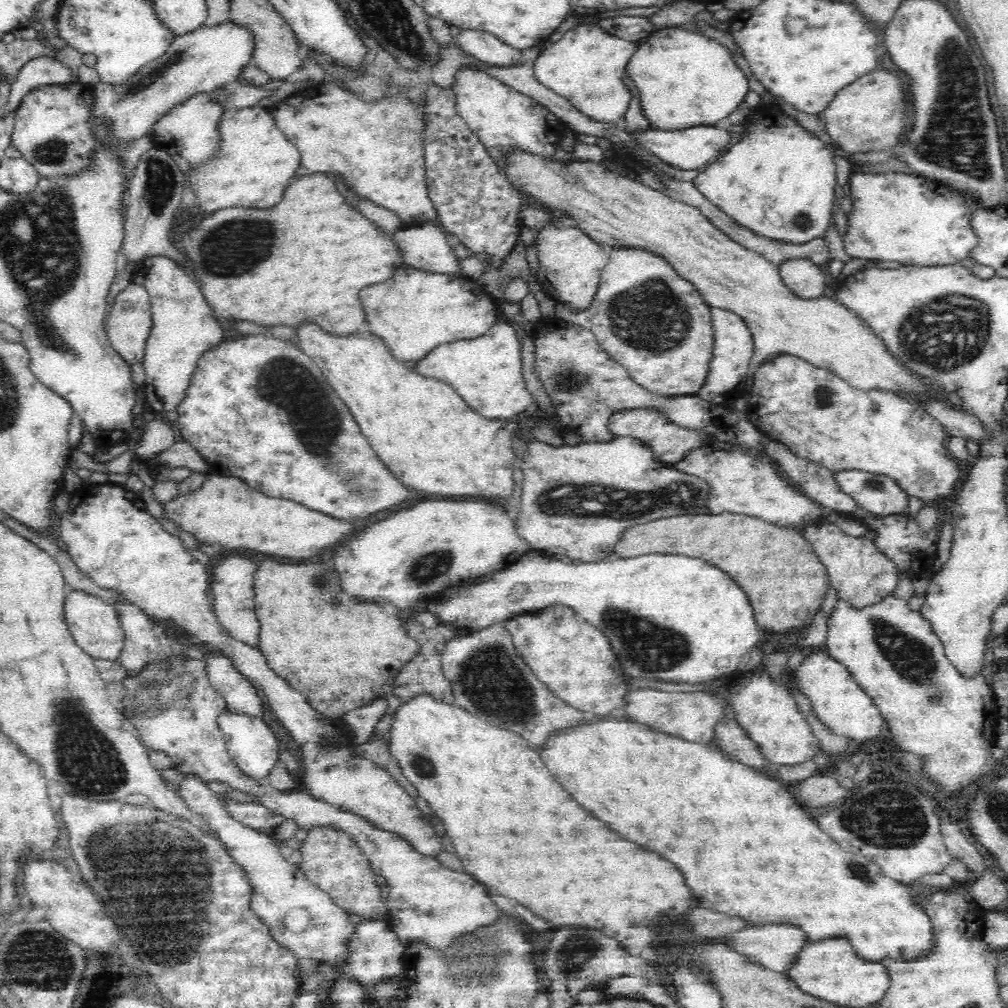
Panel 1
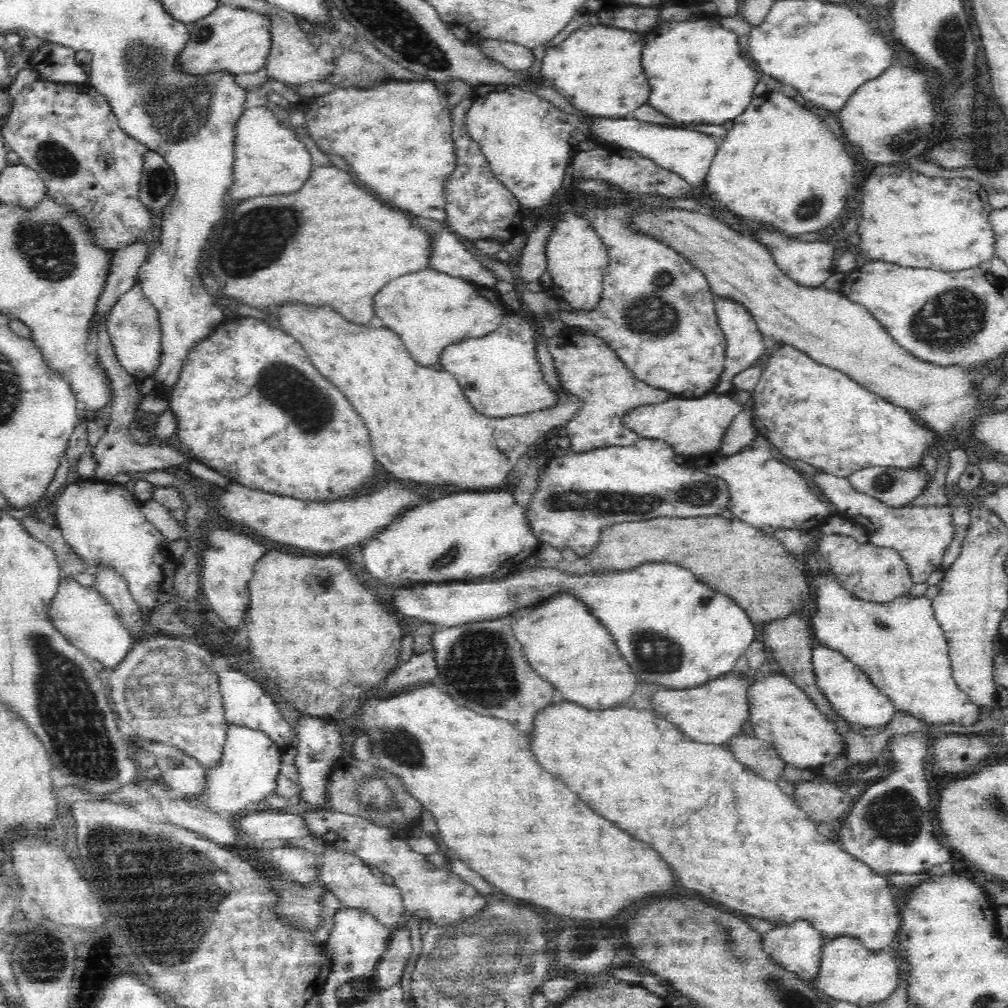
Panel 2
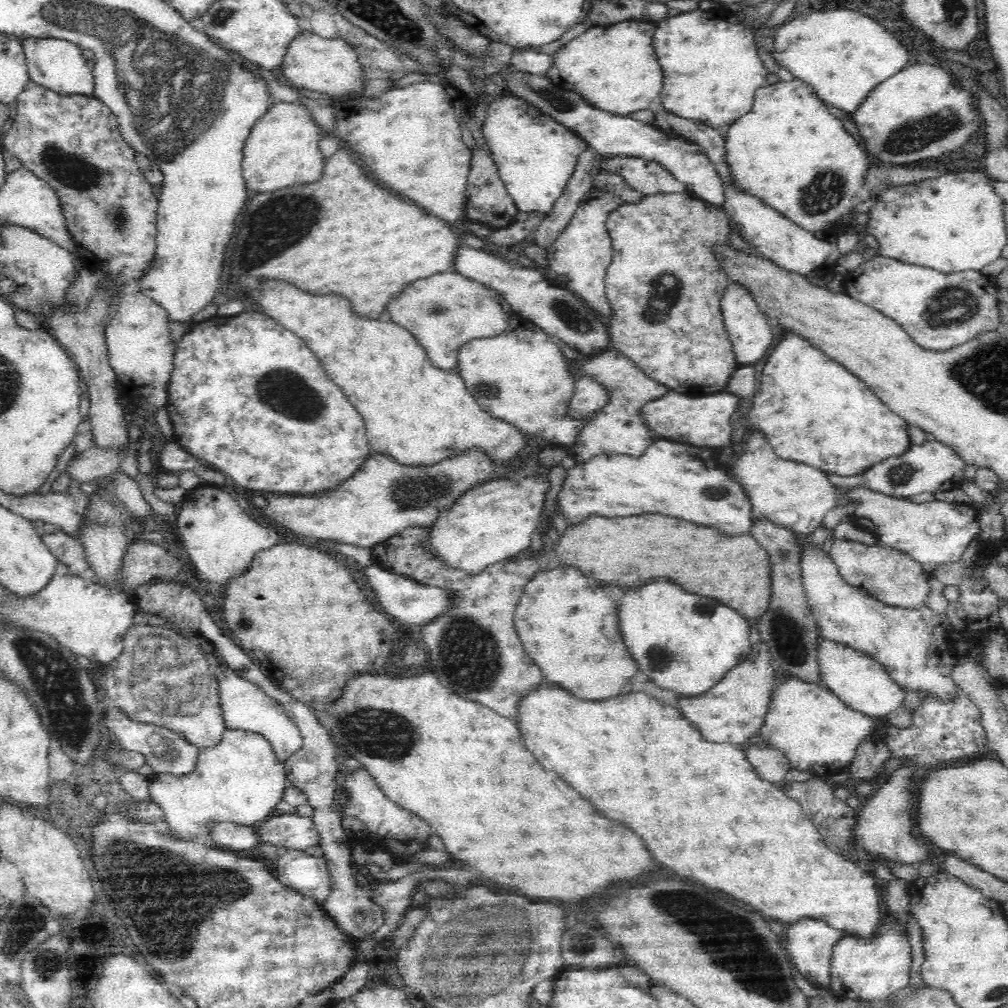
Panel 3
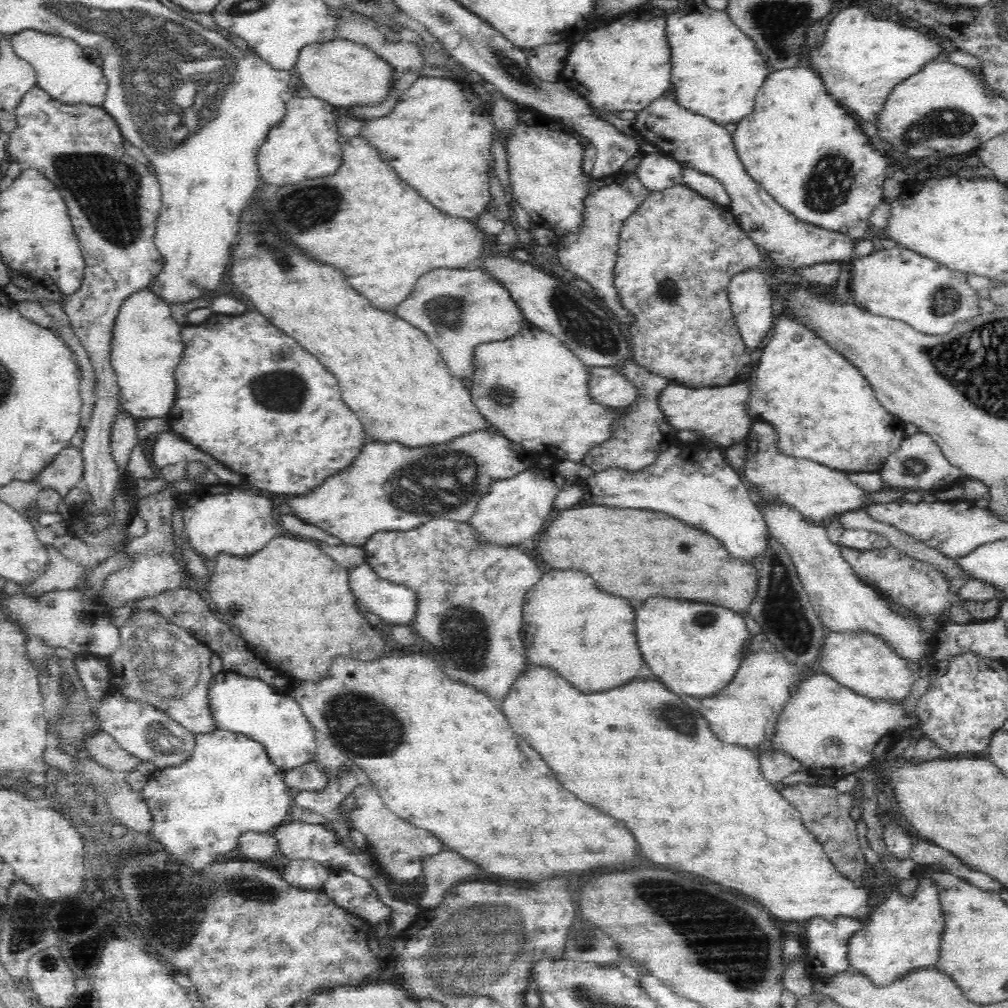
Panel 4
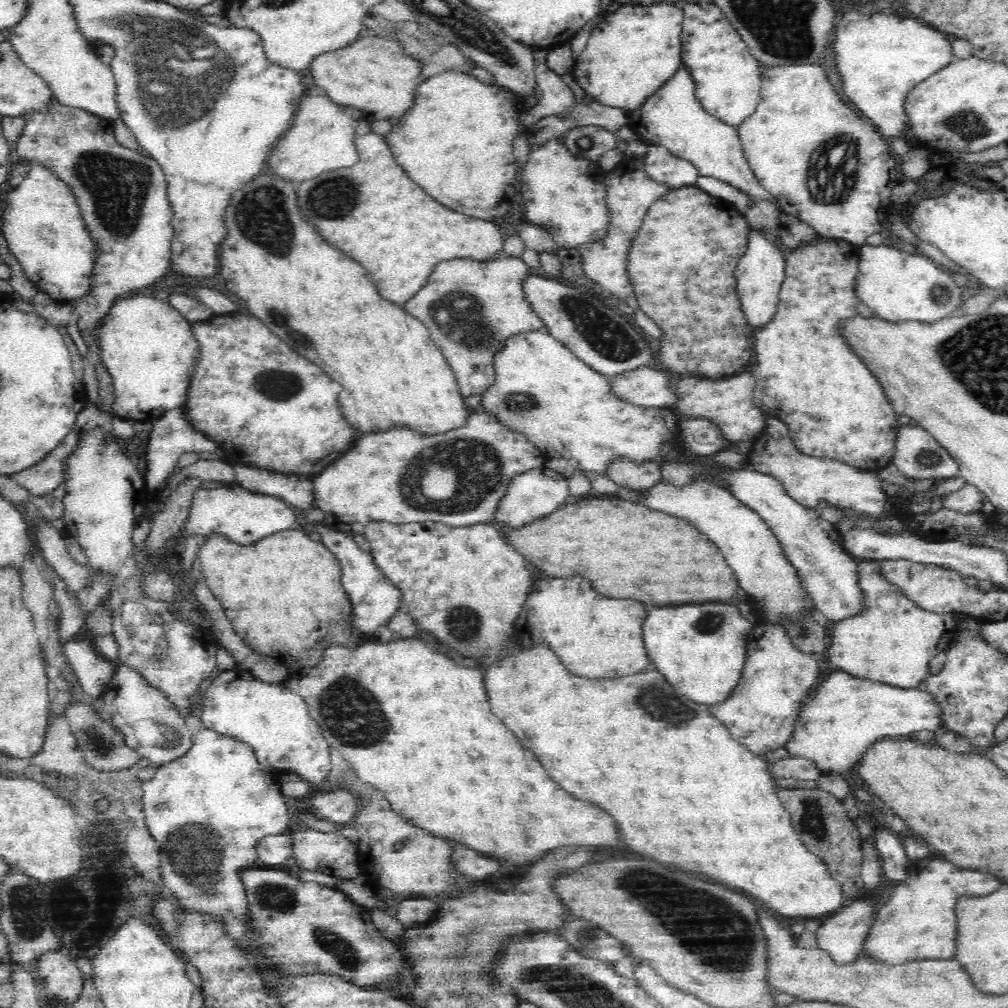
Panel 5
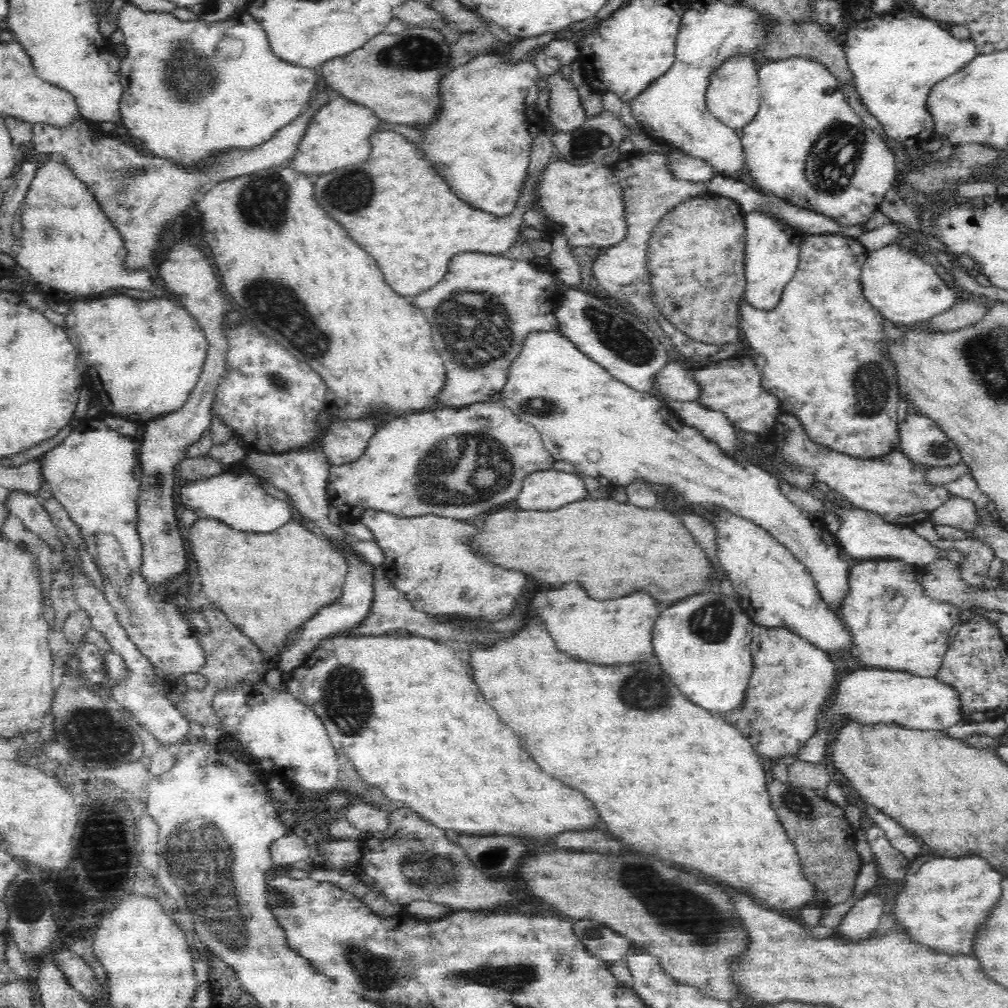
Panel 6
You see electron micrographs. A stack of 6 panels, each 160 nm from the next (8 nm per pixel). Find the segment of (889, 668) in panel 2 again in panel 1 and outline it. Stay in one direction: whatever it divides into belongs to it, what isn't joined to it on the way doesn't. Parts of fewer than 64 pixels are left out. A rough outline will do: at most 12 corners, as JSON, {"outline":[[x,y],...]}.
{"outline":[[838,596],[823,648],[946,794],[995,774],[1000,716],[921,611]]}

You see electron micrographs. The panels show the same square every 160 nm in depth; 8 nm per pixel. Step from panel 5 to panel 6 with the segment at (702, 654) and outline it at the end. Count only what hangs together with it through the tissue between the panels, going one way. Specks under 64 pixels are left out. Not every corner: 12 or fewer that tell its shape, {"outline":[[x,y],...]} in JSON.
{"outline":[[702,591],[661,612],[653,647],[692,703],[742,706],[755,622]]}

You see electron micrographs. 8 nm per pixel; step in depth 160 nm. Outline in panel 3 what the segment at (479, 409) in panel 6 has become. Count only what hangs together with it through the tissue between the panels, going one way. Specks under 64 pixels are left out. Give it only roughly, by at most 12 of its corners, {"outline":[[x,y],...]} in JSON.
{"outline":[[482,447],[434,464],[370,454],[336,486],[270,498],[277,528],[372,548],[430,527],[500,472]]}

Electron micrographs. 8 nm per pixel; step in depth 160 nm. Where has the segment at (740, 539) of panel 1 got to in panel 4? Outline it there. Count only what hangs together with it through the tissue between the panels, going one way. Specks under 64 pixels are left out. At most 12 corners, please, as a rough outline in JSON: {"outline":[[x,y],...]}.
{"outline":[[570,508],[533,549],[622,598],[746,613],[758,567],[662,512]]}

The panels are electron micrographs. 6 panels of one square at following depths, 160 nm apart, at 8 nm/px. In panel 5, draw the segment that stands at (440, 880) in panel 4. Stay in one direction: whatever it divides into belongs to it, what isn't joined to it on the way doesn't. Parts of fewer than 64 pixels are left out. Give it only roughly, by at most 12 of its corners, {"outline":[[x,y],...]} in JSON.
{"outline":[[456,844],[451,860],[464,878],[482,880],[502,862]]}

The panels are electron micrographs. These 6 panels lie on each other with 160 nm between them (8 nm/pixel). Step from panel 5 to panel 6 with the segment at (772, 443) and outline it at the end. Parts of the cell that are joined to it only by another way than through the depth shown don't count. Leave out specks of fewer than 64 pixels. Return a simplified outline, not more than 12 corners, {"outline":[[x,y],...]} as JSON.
{"outline":[[793,414],[767,437],[779,480],[821,480],[886,522],[952,498],[898,448],[858,458],[814,443]]}

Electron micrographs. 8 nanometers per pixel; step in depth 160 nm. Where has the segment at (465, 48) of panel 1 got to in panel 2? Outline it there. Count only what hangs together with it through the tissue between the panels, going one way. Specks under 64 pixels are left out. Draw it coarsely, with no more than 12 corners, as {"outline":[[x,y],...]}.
{"outline":[[492,39],[479,44],[508,70],[530,71],[533,49]]}

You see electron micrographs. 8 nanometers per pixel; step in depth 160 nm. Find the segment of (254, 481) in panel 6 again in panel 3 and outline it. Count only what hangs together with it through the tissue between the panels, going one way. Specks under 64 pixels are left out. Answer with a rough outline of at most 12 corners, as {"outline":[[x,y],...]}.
{"outline":[[213,484],[190,490],[178,534],[206,582],[278,542]]}

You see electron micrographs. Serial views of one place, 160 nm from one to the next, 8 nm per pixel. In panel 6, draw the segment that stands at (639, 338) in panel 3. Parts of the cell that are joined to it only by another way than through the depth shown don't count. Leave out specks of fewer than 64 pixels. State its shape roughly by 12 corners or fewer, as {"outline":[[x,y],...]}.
{"outline":[[706,194],[649,242],[651,299],[690,339],[740,343],[745,213]]}

